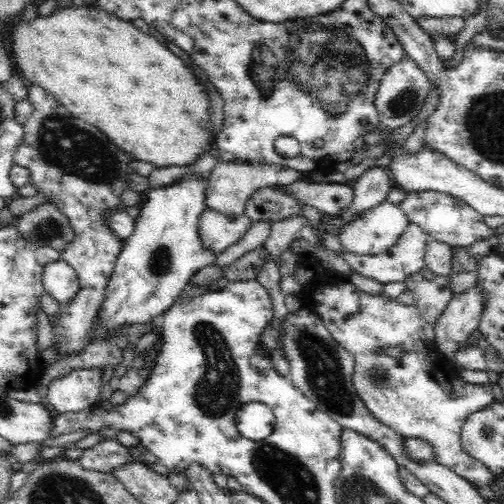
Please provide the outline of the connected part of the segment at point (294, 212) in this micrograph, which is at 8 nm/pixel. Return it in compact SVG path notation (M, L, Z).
M271 187L254 192L254 196L246 202L245 213L254 222L258 219L284 220L290 216L300 216L302 210L304 210L302 201L298 202Z

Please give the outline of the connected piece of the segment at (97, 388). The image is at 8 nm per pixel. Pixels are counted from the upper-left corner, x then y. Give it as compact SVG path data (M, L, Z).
M77 369L54 378L46 392L49 404L59 413L89 409L101 392L102 370Z

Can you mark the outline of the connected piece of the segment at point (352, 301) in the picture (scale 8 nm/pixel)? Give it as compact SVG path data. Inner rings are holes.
M346 281L338 286L311 284L304 288L301 297L311 302L333 340L353 356L354 390L378 422L393 430L398 439L426 441L434 452L433 462L446 466L476 488L488 488L492 486L492 482L496 482L497 477L480 460L465 453L461 442L461 428L468 415L495 401L490 382L472 384L462 379L460 370L436 350L433 323L422 320L418 309L413 305L400 304L397 299L389 298L384 293L370 295ZM392 346L402 348L402 356L390 357L384 352Z

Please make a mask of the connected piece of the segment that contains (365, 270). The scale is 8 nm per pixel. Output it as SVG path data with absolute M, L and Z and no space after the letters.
M408 224L404 231L398 243L388 248L388 252L354 256L342 250L341 256L352 270L366 278L372 278L383 285L402 282L425 267L424 252L427 249L427 235L417 224Z

